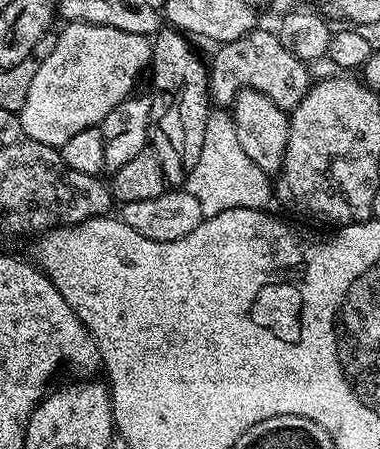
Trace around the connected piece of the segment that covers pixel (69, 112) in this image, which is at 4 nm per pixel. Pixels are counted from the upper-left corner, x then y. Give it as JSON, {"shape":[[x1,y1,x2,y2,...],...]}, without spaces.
{"shape":[[70,22,64,27,62,34,56,35,57,43,51,56,40,59,37,63,35,80,31,80,31,88,27,91,27,100,19,111,23,124,23,132,31,136,31,140,39,140,39,144,47,144,60,148,71,140,83,128,100,127,107,112,115,108,123,99,134,93,133,85,141,73,150,69,153,61,153,43,144,34,123,32,119,28,95,24,94,22]]}

